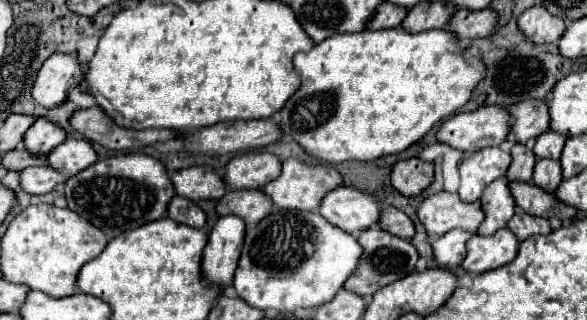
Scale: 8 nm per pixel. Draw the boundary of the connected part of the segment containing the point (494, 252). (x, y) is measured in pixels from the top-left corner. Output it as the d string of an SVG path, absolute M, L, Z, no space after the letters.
M502 229L490 237L472 235L466 249L468 253L460 267L468 273L484 273L510 263L518 251L518 239L508 229Z

